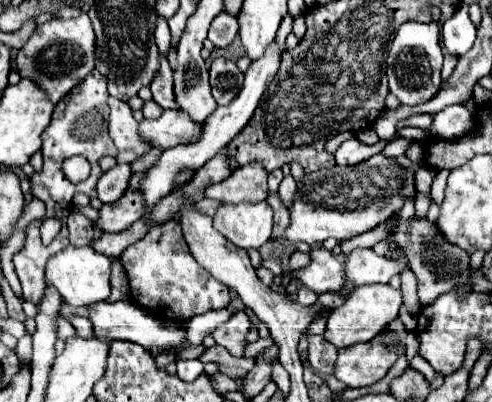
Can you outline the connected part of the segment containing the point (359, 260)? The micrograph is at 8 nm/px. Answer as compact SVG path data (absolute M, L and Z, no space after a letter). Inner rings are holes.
M357 248L345 256L345 286L339 290L343 296L365 284L386 284L394 275L399 275L403 268L409 268L407 257L397 260L379 256L371 248ZM381 262L381 264L377 264ZM381 266L385 270L381 270Z

